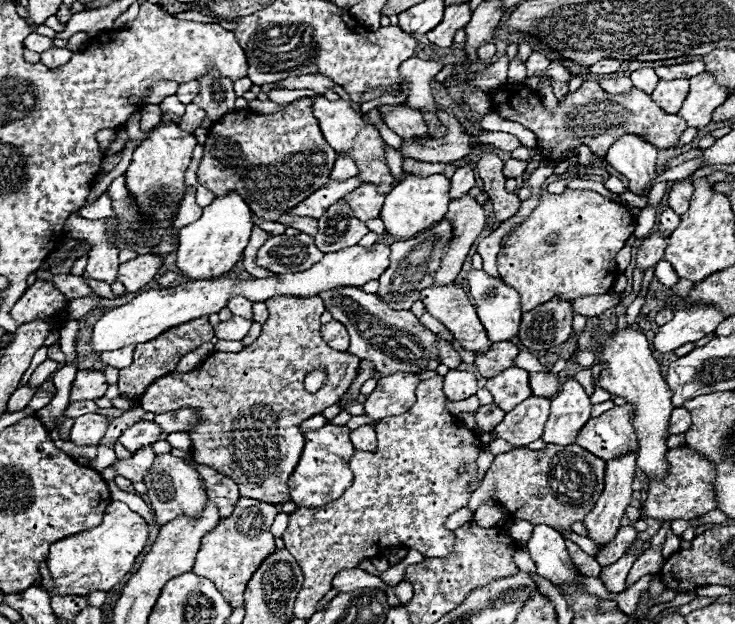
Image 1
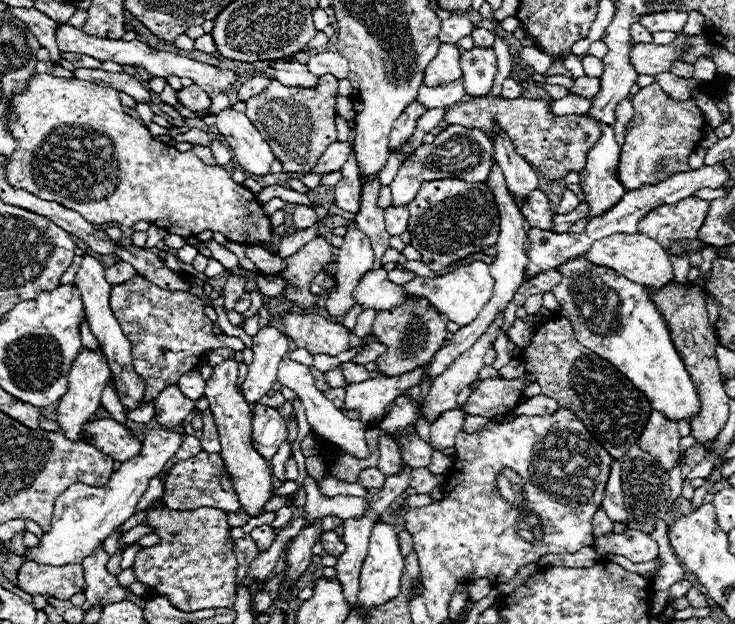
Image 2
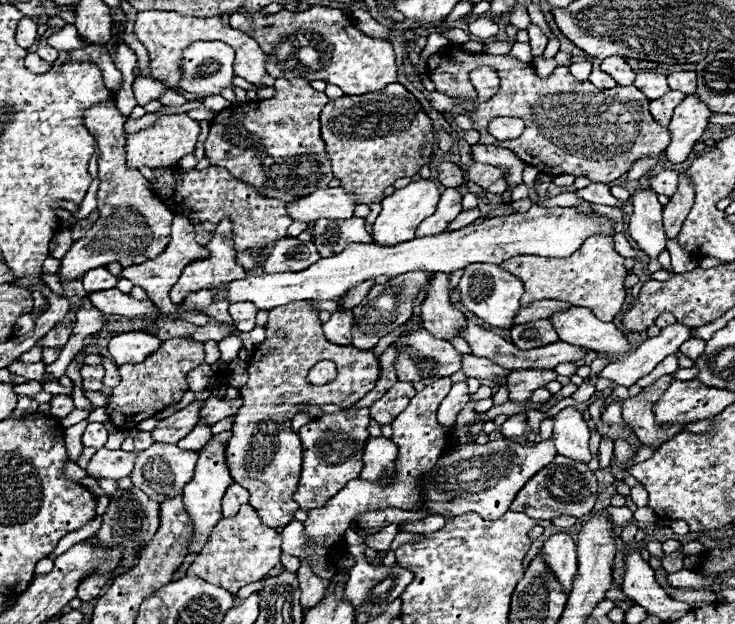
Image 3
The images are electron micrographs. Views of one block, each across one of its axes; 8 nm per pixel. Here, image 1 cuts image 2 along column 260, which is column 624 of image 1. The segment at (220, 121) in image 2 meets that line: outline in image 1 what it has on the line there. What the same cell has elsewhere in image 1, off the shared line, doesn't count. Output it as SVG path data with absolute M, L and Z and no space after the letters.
M622 136L616 144L612 144L606 152L606 160L628 178L628 190L636 196L644 196L644 190L652 190L656 178L656 148L638 136Z

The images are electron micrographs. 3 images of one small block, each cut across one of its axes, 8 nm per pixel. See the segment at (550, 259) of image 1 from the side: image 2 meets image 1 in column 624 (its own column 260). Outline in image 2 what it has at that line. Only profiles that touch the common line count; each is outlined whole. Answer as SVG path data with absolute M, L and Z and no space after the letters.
M34 74L28 80L28 88L22 94L12 96L8 106L10 114L6 118L6 130L16 140L16 150L12 158L6 160L4 168L10 186L80 212L92 226L118 222L132 228L138 220L146 220L182 238L212 230L240 244L270 242L270 220L250 190L236 184L222 166L206 166L190 150L180 152L174 146L156 142L140 120L124 112L114 88L76 78Z

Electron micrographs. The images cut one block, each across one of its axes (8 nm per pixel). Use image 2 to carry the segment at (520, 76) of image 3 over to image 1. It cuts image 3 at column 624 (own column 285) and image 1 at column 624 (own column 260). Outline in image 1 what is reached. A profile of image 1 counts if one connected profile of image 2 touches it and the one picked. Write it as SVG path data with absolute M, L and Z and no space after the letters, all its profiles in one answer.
M594 80L584 82L576 92L568 92L554 110L546 110L540 94L532 88L526 88L524 84L500 86L492 90L490 104L492 112L502 116L504 120L520 122L524 128L534 132L538 154L542 154L546 162L556 164L576 156L578 152L574 148L580 144L588 146L596 156L606 156L608 146L616 142L616 138L622 138L626 132L644 138L646 142L652 142L652 146L656 148L668 148L688 128L678 114L662 112L652 102L650 94L644 94L636 88L624 94L608 94Z

